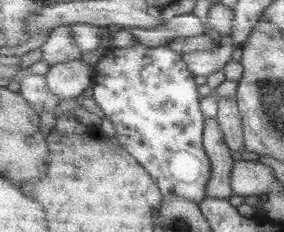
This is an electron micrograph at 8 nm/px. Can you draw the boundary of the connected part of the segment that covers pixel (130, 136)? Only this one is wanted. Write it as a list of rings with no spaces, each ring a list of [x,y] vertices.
[[[136,42],[130,48],[116,48],[98,62],[93,98],[104,110],[106,117],[112,120],[122,146],[142,163],[158,183],[164,194],[163,200],[184,197],[201,205],[208,195],[206,191],[212,177],[213,162],[204,144],[207,118],[200,108],[200,92],[194,77],[183,56],[176,54],[169,46],[152,48]]]

